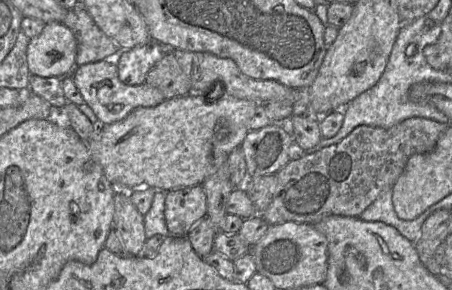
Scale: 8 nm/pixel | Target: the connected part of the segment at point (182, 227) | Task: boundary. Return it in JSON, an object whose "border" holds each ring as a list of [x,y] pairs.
{"border":[[[202,185],[166,192],[165,221],[169,234],[186,237],[207,216],[207,197]]]}

